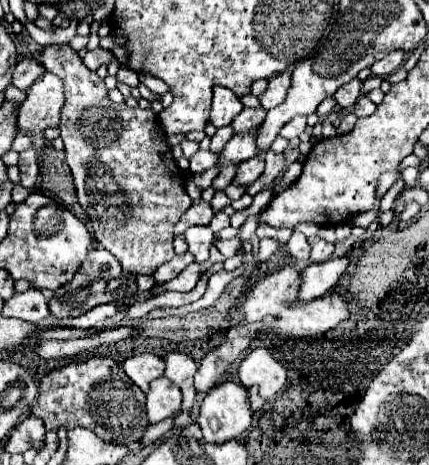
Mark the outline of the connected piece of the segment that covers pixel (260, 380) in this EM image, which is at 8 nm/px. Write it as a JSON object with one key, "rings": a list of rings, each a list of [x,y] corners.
{"rings":[[[253,349],[239,367],[239,379],[245,387],[257,385],[263,399],[273,399],[287,385],[287,371],[267,349]]]}

